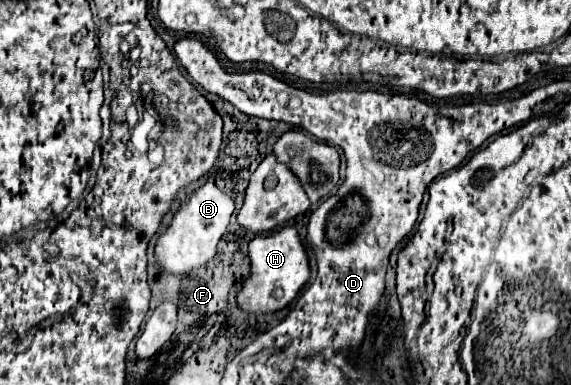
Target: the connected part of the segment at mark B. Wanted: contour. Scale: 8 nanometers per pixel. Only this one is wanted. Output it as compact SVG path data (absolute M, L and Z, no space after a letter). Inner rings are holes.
M206 182L204 186L196 188L190 194L190 198L184 204L180 204L170 226L158 236L154 248L158 264L174 274L186 274L212 260L216 256L216 244L224 234L232 212L234 212L234 200L226 196L214 182Z

